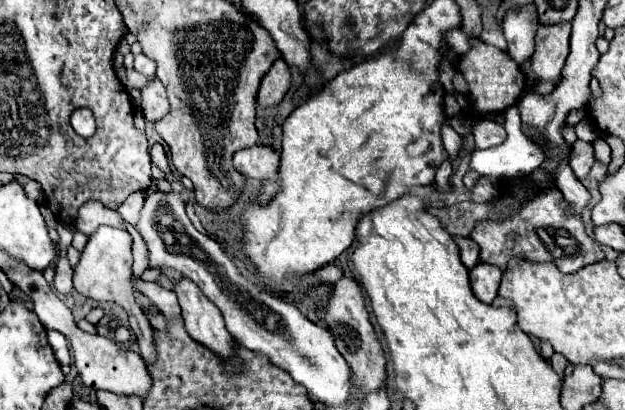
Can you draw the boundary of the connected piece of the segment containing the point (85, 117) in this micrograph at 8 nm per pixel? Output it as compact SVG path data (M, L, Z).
M87 108L75 110L70 116L70 123L80 136L88 139L96 133L96 122L92 112Z

